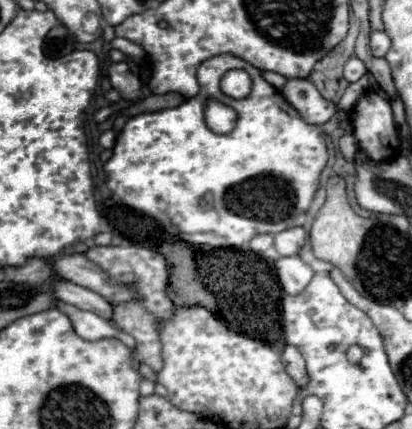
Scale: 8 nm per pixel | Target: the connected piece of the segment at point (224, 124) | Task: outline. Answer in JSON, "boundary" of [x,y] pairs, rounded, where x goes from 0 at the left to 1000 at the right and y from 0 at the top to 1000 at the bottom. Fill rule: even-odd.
{"boundary":[[[507,231],[498,245],[498,282],[522,310],[549,312],[563,305],[575,280],[573,261],[524,231]]]}

